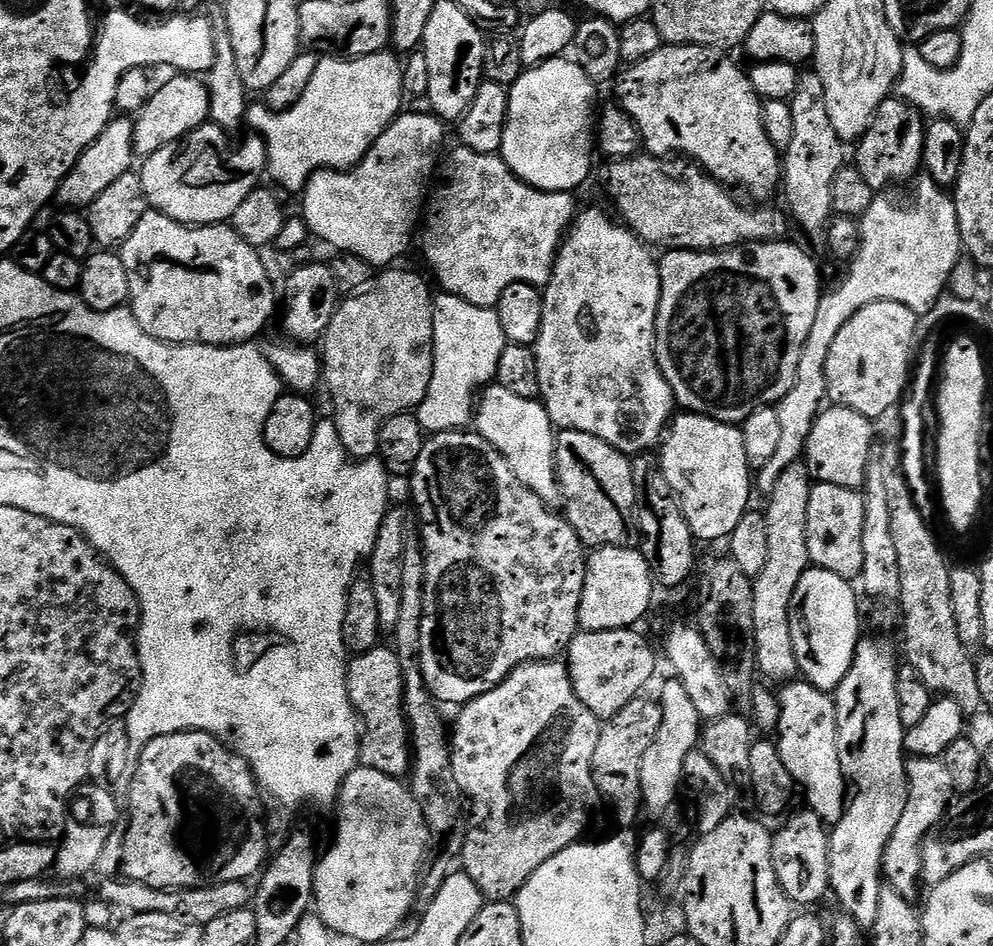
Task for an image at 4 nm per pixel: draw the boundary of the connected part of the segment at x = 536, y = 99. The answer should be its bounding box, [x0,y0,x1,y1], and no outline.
[499,58,597,193]

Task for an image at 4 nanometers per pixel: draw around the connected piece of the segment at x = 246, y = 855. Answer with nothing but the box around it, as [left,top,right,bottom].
[123,732,270,888]

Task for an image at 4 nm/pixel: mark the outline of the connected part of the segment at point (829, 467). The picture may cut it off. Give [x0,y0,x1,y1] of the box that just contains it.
[806,406,876,489]

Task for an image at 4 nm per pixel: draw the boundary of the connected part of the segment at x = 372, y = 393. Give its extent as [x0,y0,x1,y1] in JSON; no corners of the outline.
[322,266,434,460]

